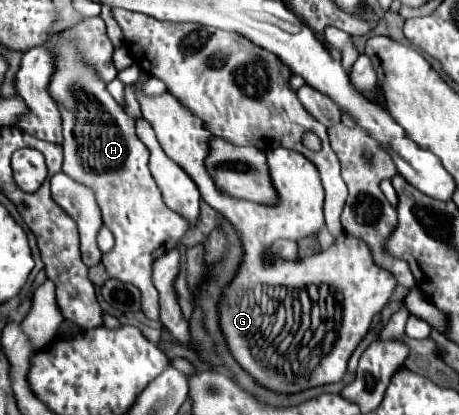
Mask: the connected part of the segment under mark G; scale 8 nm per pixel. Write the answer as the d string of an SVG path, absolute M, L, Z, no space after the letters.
M143 71L133 85L143 119L151 123L163 151L197 183L203 201L231 223L243 243L239 269L223 289L217 305L219 327L225 335L231 357L253 377L255 383L283 395L295 395L311 387L341 381L351 353L367 337L371 319L393 295L397 279L373 261L367 243L351 235L339 235L329 251L321 251L311 259L297 263L281 261L277 257L269 259L265 251L271 245L271 233L273 241L299 241L317 233L325 225L325 194L317 167L297 151L283 147L269 149L267 165L279 195L275 207L257 205L223 193L205 169L211 131L171 93L157 97L145 95L141 87L147 77L149 75Z

